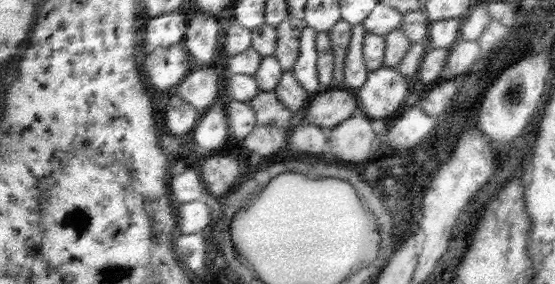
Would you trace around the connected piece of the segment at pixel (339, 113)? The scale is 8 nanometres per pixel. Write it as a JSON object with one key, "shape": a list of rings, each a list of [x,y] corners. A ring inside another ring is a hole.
{"shape":[[[330,89],[312,95],[305,106],[304,122],[326,131],[359,112],[357,98],[351,90]]]}

